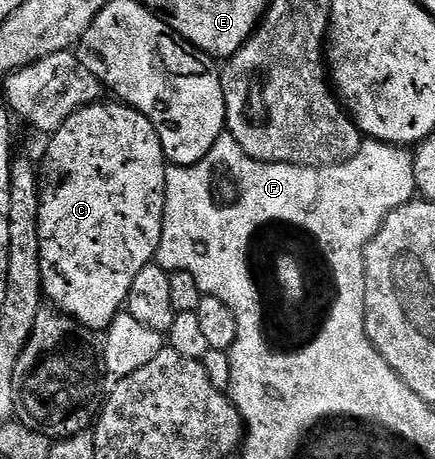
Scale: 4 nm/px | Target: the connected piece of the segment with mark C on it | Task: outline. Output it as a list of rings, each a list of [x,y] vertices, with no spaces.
[[[99,100],[89,106],[82,106],[64,124],[57,127],[49,135],[50,143],[46,146],[46,159],[40,162],[40,189],[38,191],[38,258],[40,260],[40,272],[42,273],[43,295],[52,297],[58,301],[58,306],[66,314],[71,314],[73,321],[87,331],[105,331],[111,320],[125,307],[126,297],[132,288],[132,280],[140,272],[140,268],[151,265],[155,261],[162,235],[162,213],[165,208],[165,172],[168,167],[168,159],[162,151],[160,136],[154,131],[154,125],[131,106],[127,106],[118,100],[106,102]]]

